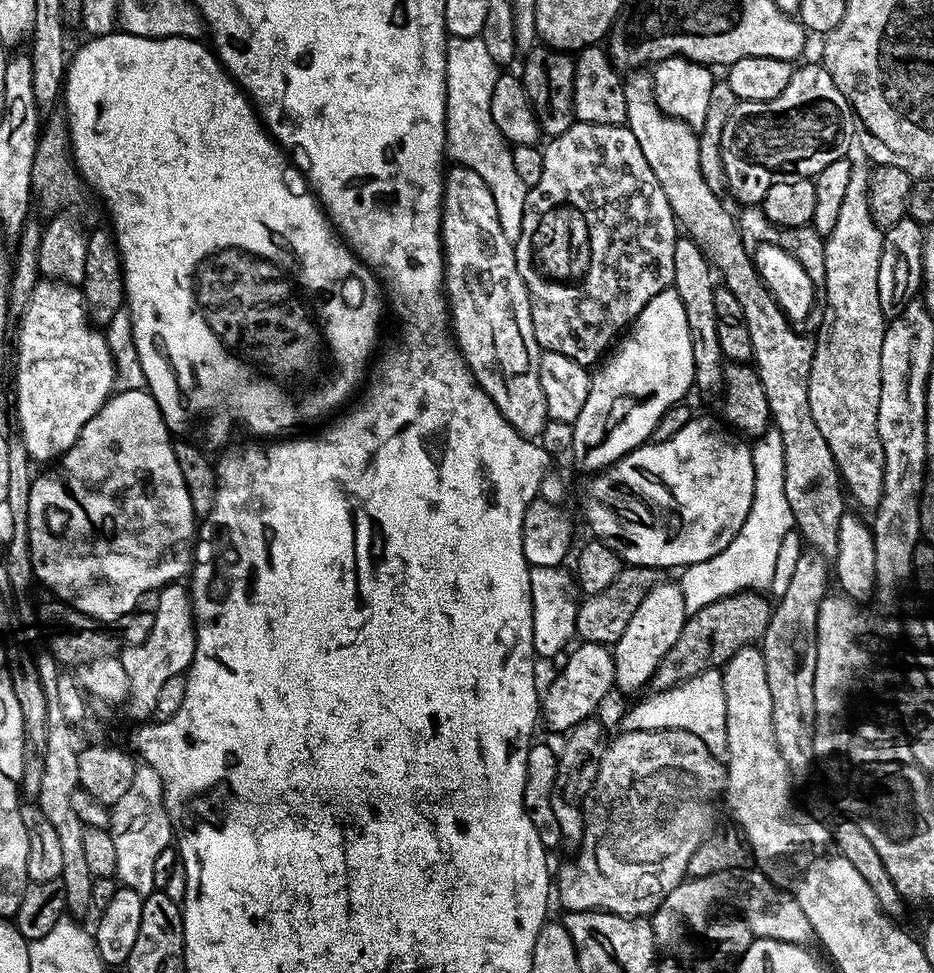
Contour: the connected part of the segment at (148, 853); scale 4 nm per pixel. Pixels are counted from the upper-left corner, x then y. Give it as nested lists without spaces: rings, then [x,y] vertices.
[[[141,763],[134,774],[134,786],[120,804],[111,809],[114,847],[118,866],[115,879],[123,887],[146,897],[157,891],[154,886],[154,861],[162,850],[170,847],[174,840],[174,825],[168,804],[164,800],[164,783],[158,778],[158,770]]]

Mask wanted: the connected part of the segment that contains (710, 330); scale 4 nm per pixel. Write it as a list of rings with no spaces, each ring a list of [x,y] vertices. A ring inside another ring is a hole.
[[[684,234],[674,246],[674,278],[672,289],[678,294],[683,308],[686,309],[686,326],[690,334],[690,351],[694,354],[693,385],[704,392],[719,393],[724,387],[726,361],[718,340],[718,315],[714,310],[714,292],[718,280],[706,253]]]

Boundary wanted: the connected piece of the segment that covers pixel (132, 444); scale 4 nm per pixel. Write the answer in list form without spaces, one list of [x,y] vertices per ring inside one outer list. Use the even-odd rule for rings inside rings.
[[[126,390],[125,392],[117,391],[115,394],[109,396],[108,401],[98,410],[98,414],[94,414],[94,418],[90,418],[90,422],[86,422],[86,426],[82,426],[82,434],[78,434],[74,446],[70,446],[70,450],[64,453],[62,459],[55,467],[56,466],[57,468],[54,469],[53,472],[48,472],[45,476],[37,475],[35,479],[33,479],[32,485],[30,486],[30,506],[28,507],[28,541],[30,542],[32,565],[36,571],[36,580],[39,581],[39,583],[44,583],[45,586],[52,591],[49,593],[55,594],[59,599],[63,600],[65,604],[72,605],[73,608],[76,608],[80,612],[85,612],[86,615],[92,617],[92,619],[97,622],[116,619],[119,621],[121,618],[128,616],[129,613],[137,611],[139,604],[136,603],[138,603],[147,592],[153,591],[152,593],[155,593],[157,590],[163,588],[164,585],[183,581],[185,577],[189,575],[194,563],[194,541],[198,536],[198,517],[190,506],[190,494],[186,490],[186,482],[182,482],[182,470],[178,470],[178,458],[174,458],[174,437],[172,433],[168,431],[166,422],[162,418],[162,410],[151,392],[147,390]]]

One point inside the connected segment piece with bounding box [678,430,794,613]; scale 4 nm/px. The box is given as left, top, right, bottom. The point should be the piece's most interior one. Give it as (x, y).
(748, 563)

